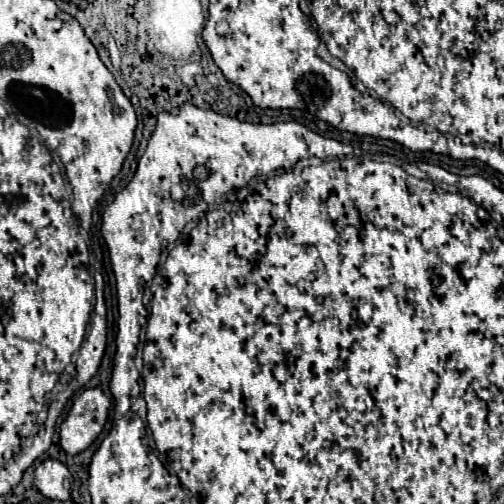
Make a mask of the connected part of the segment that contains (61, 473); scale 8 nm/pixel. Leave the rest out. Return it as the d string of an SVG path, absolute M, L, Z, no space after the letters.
M44 459L34 471L34 485L46 499L64 501L70 497L72 475L64 463L56 459Z

